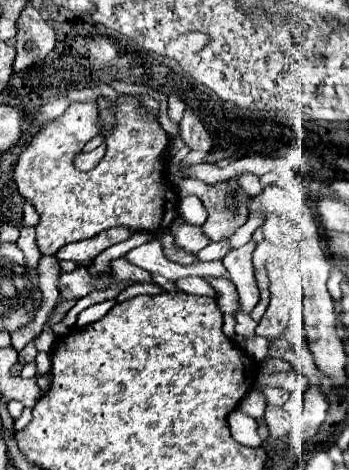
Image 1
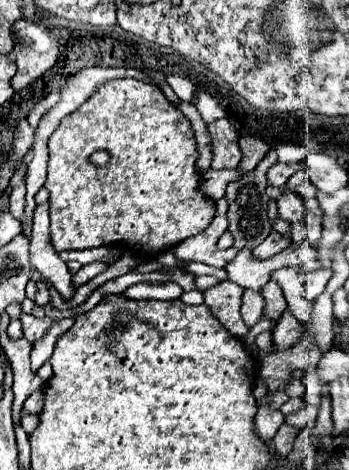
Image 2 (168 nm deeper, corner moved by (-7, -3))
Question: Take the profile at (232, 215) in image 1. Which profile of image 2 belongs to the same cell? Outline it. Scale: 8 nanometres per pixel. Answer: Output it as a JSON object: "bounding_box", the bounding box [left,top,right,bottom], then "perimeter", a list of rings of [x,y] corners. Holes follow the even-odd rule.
{"bounding_box":[226,149,276,249],"perimeter":[[[270,149],[266,153],[266,157],[258,163],[258,167],[254,171],[250,171],[248,175],[244,175],[240,181],[234,181],[228,185],[226,189],[226,199],[228,199],[228,231],[234,237],[234,247],[236,249],[254,249],[256,245],[260,245],[272,231],[272,225],[268,221],[268,195],[264,193],[264,181],[266,181],[266,171],[276,163],[276,151]]]}

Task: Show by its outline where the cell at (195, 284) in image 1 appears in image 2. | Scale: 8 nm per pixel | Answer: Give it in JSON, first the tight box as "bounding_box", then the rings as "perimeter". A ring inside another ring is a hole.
{"bounding_box":[204,281,248,339],"perimeter":[[[230,281],[218,283],[216,287],[204,291],[204,301],[212,309],[212,315],[216,315],[216,319],[220,319],[220,323],[224,323],[224,327],[238,339],[248,333],[248,327],[240,319],[240,303],[244,291],[244,287]]]}

